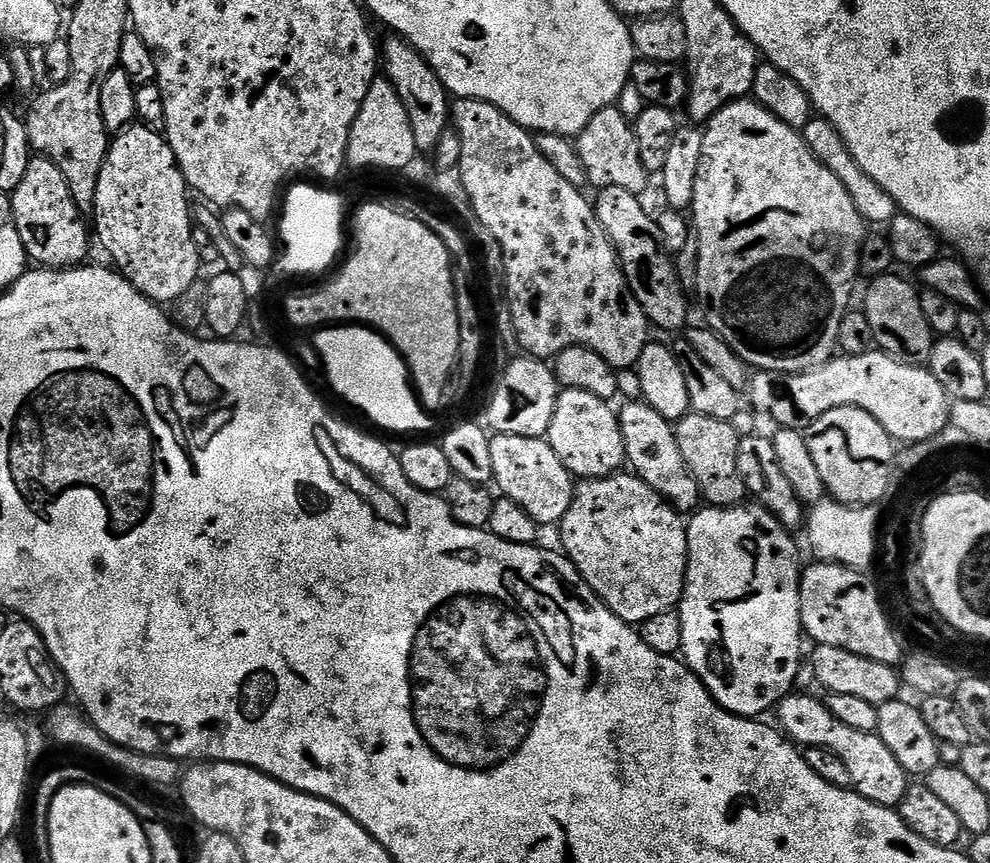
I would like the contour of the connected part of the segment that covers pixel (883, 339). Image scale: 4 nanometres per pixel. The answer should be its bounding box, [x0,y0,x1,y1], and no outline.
[862,274,934,362]

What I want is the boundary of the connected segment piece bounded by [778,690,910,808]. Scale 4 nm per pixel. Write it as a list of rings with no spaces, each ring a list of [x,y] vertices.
[[[799,690],[780,701],[779,712],[779,727],[787,739],[800,746],[825,748],[838,754],[838,758],[846,762],[846,770],[850,770],[852,788],[855,791],[884,808],[896,808],[900,805],[902,798],[908,793],[910,777],[898,758],[894,758],[890,746],[886,746],[886,742],[882,742],[876,732],[863,732],[854,730],[854,726],[846,726],[829,710],[823,699],[815,700],[812,696],[803,696]]]

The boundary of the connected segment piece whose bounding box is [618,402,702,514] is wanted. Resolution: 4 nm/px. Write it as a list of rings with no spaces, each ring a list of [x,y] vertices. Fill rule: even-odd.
[[[628,402],[623,406],[625,408],[621,407],[618,415],[624,439],[624,454],[630,468],[632,464],[631,471],[663,500],[667,500],[677,512],[695,513],[702,504],[700,487],[682,458],[682,450],[678,450],[673,421],[662,418],[658,410],[643,402]]]

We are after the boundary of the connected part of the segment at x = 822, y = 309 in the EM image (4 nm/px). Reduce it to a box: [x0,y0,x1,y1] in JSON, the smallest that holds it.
[690,99,866,372]

